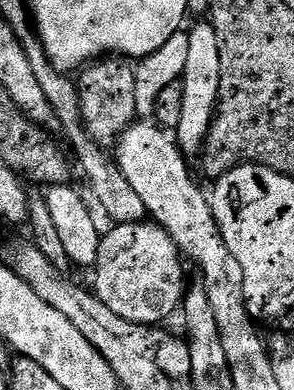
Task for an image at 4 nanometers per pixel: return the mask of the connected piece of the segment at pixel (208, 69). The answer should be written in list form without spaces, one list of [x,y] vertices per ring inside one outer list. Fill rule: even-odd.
[[[198,22],[188,32],[188,66],[184,66],[182,89],[184,90],[184,110],[176,129],[176,143],[187,157],[197,157],[206,147],[206,135],[218,111],[220,94],[220,42],[216,42],[216,30],[213,23]],[[206,23],[206,24],[202,24]]]

